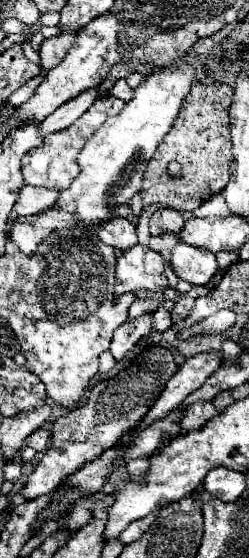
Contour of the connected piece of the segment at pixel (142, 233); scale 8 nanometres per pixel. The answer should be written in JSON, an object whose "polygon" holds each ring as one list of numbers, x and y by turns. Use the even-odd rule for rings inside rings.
{"polygon":[[153,204,148,208,144,208,141,211,141,215,139,217,139,223,136,229,138,242,148,246,151,238,151,234,149,231,149,226,147,226,150,216,156,211,166,209,165,206,161,204]]}

